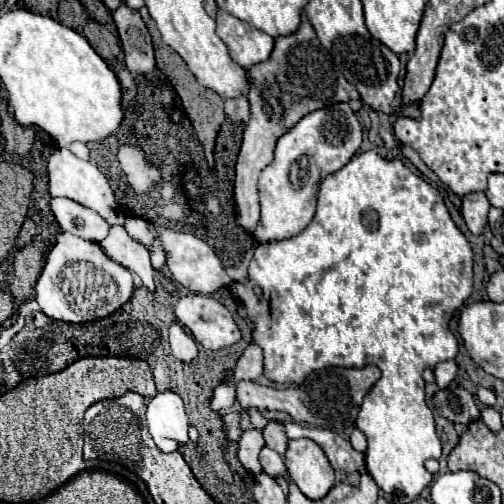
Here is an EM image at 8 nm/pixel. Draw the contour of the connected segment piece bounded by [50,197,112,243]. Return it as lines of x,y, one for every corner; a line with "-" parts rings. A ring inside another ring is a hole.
54,197
50,199
52,213
56,215
62,231
74,233
78,237
84,237
88,241
102,241
106,239
110,231
110,223
102,221
94,209
86,209
84,205
78,205
76,201
70,201
68,197

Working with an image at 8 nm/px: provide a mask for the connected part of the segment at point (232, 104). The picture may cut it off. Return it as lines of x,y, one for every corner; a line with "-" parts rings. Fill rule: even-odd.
244,95
234,97
234,99
224,99
224,103
226,103
224,111
226,111
226,115
232,121
236,121
236,123
246,123
248,121
248,117
250,117
250,105
248,105
248,99

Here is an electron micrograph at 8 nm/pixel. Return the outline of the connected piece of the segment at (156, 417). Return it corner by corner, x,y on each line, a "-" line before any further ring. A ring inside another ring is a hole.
164,391
150,399
146,421
150,435
162,453
174,453
188,443
190,423
184,411
184,403
176,393

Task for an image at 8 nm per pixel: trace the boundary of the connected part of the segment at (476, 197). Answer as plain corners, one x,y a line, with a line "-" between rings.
468,193
462,197
462,217
474,235
482,235
488,223
490,203
484,193

